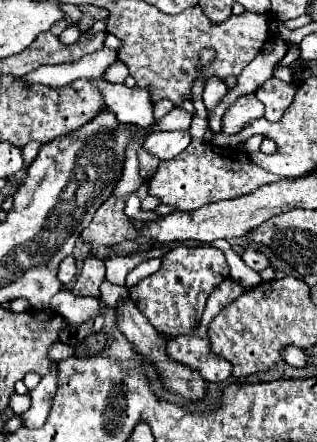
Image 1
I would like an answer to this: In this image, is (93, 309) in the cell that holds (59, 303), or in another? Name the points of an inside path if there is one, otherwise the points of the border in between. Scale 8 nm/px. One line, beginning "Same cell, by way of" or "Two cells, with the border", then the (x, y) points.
Same cell, by way of (67, 302)

